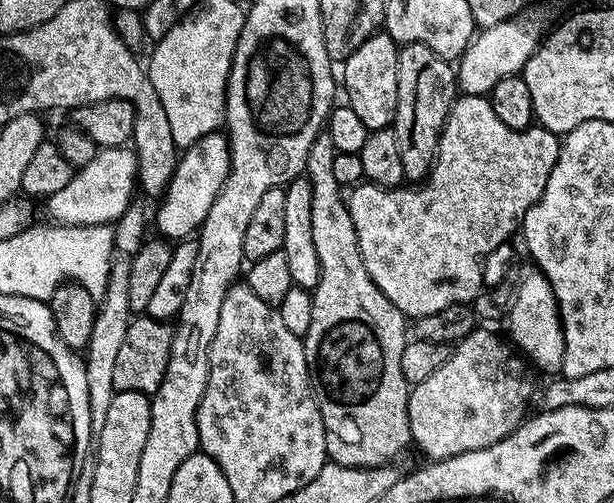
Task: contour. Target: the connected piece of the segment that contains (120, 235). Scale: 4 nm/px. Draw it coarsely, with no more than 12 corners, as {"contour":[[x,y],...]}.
{"contour":[[149,213],[114,222],[109,283],[85,350],[91,435],[115,398],[113,362],[133,319],[129,271]]}

